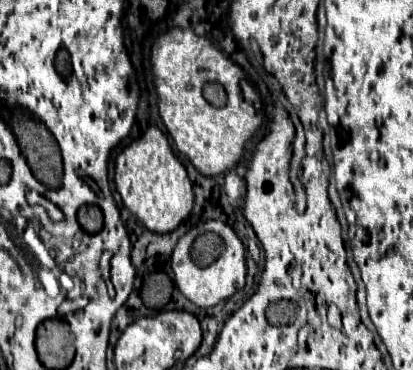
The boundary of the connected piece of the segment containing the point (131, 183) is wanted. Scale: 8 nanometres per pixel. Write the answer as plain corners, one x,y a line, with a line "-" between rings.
150,127
138,141
130,143
116,157
116,189
130,209
132,215
144,223
154,233
172,233
178,225
182,225
194,209
194,191
192,181
188,179
186,167
172,153
168,139
158,127

